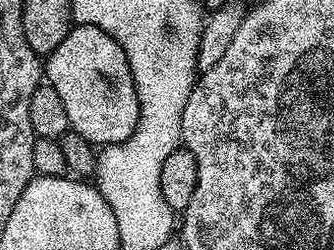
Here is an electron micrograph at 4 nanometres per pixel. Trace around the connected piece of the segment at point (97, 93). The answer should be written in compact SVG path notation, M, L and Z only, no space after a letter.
M90 25L73 26L62 43L46 56L46 83L54 89L54 93L58 93L58 97L62 97L62 109L66 109L69 128L78 132L86 142L93 145L124 143L130 133L134 133L140 110L130 65L122 45L118 45L118 41L102 29Z

